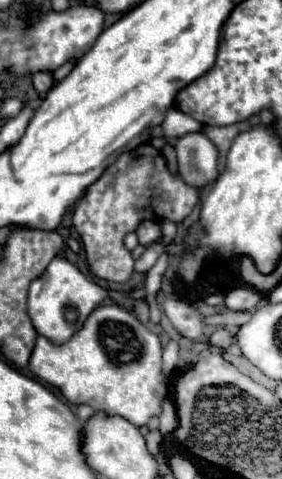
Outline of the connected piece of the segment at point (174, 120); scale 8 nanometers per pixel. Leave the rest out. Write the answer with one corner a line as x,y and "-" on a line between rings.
168,108
164,122
162,122
162,130
164,130
164,138
182,138
186,134
196,132
196,120
184,112
180,112
178,108

